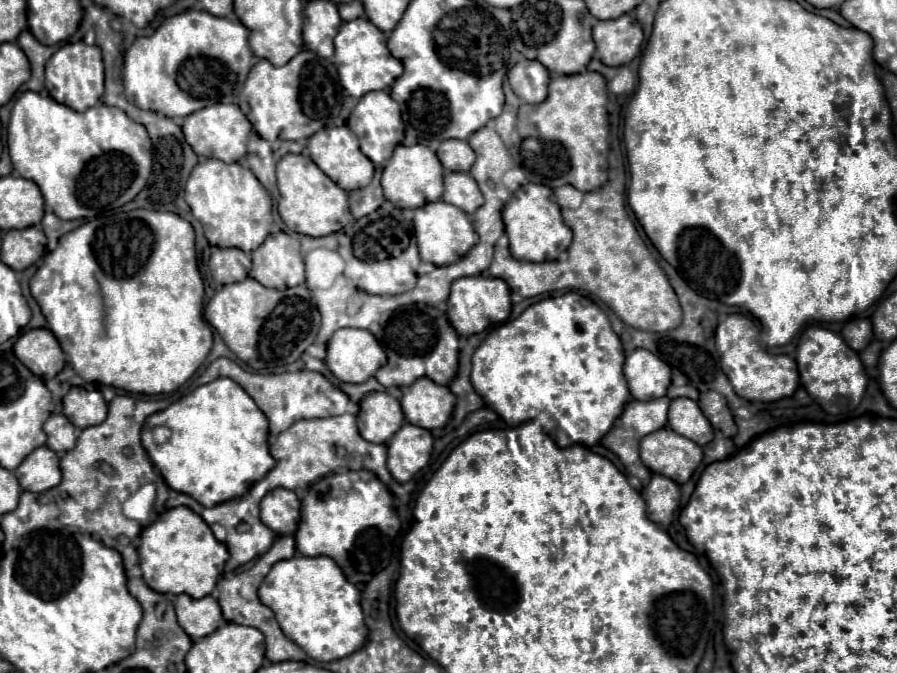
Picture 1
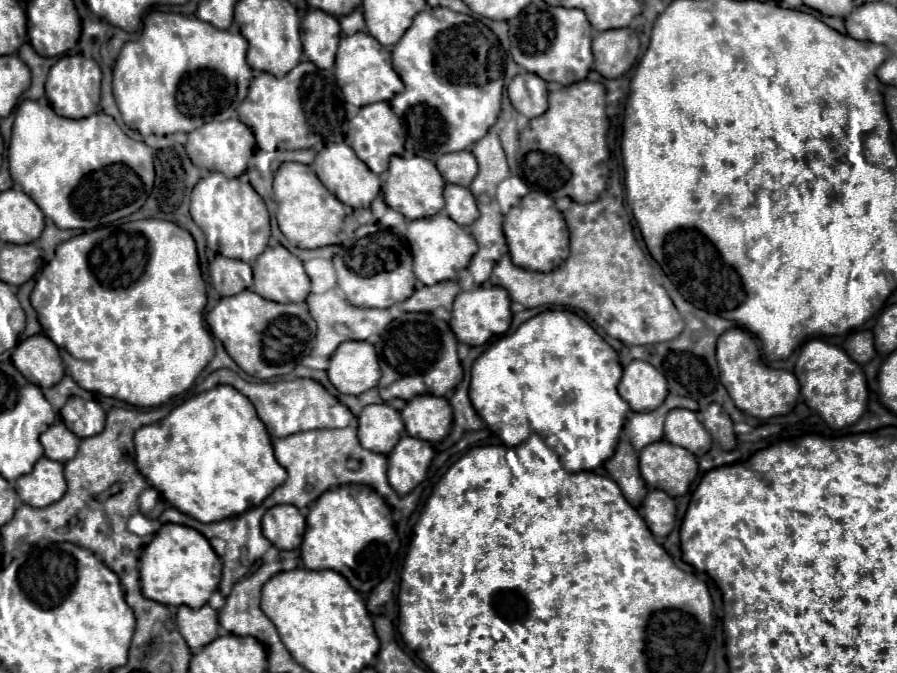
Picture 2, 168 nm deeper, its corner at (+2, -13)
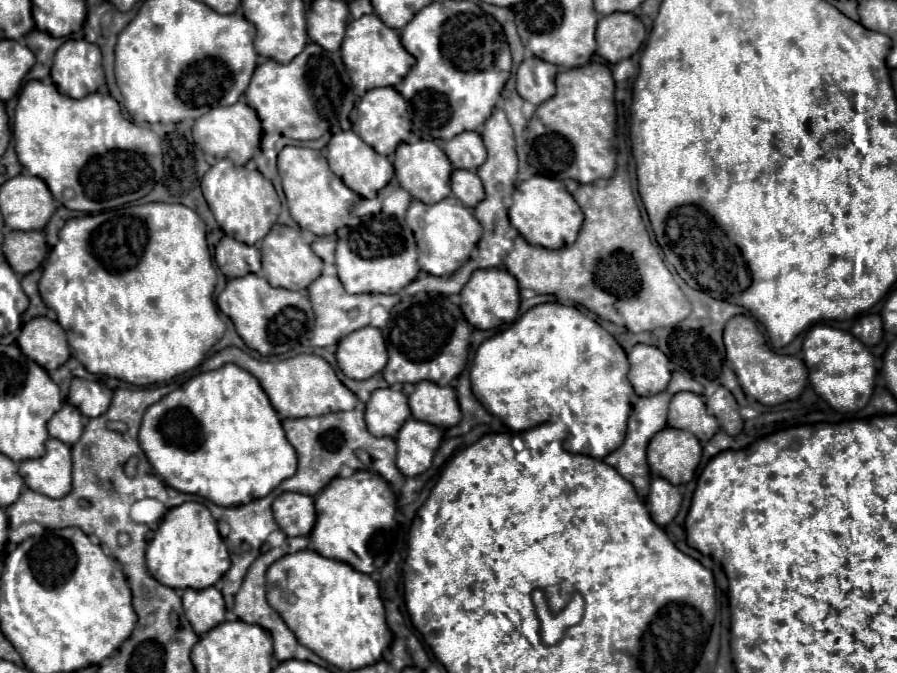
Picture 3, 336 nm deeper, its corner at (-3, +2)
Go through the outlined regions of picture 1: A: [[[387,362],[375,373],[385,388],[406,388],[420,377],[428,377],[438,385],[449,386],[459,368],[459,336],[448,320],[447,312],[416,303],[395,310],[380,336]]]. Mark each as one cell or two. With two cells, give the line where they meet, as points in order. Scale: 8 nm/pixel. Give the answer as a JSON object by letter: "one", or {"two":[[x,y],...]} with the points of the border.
{"A":"one"}

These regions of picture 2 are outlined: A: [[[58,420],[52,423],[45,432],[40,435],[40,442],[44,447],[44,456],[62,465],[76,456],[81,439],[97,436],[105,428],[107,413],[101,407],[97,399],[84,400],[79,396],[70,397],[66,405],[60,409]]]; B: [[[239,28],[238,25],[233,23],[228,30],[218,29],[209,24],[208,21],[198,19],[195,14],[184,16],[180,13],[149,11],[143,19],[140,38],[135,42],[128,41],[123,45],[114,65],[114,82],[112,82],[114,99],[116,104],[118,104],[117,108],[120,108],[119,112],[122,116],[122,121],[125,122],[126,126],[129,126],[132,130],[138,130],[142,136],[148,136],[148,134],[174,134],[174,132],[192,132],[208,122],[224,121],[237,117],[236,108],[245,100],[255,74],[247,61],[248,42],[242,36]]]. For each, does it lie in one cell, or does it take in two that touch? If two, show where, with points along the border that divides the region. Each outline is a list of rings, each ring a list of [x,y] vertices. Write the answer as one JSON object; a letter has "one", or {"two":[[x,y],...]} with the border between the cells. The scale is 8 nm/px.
{"A":{"two":[[58,419],[70,430],[81,438]]},"B":"one"}

